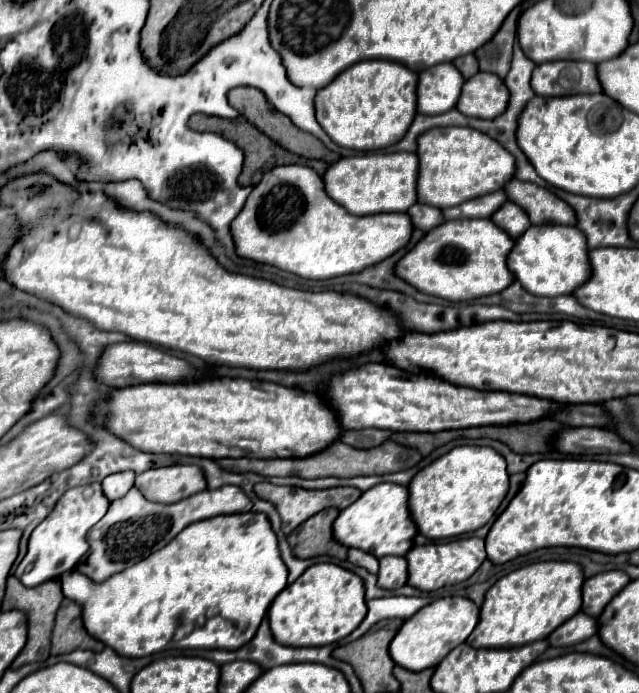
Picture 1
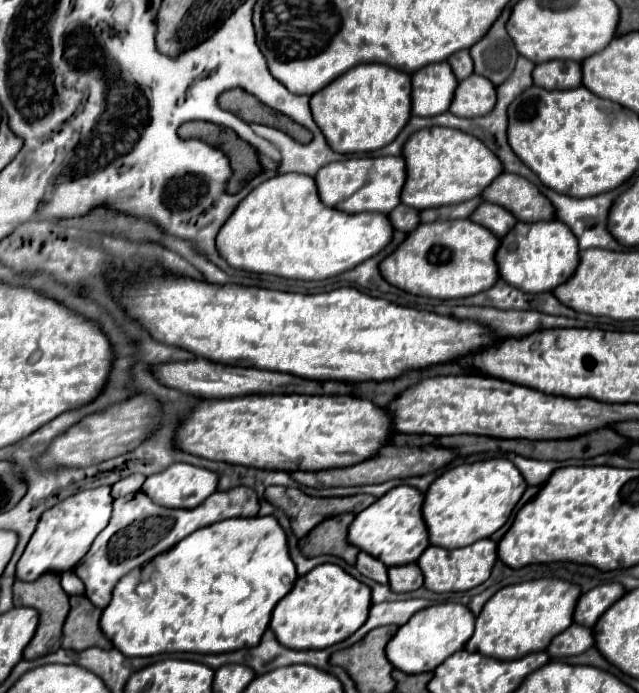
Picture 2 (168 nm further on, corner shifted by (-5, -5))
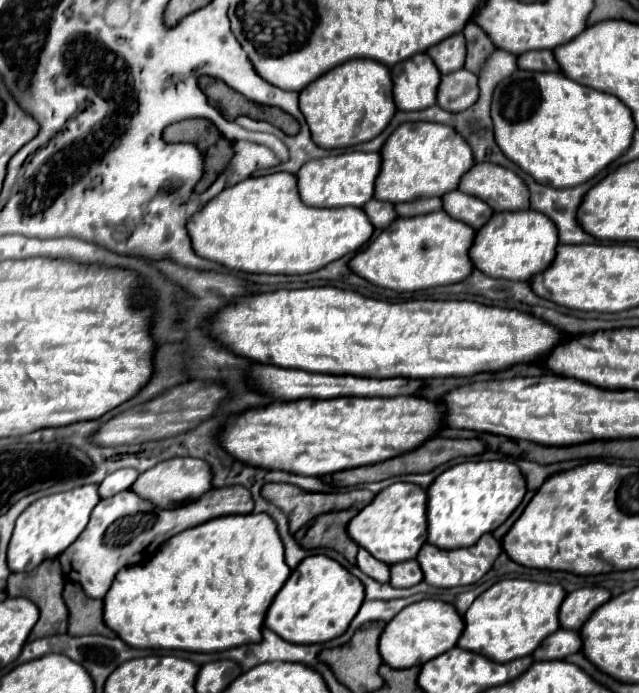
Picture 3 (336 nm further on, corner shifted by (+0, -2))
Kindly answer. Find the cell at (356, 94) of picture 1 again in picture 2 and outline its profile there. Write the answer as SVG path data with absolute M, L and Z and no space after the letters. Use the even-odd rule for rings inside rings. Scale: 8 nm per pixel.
M361 63L361 67L349 69L345 75L339 75L333 83L329 83L329 87L323 87L321 91L317 91L317 93L311 97L309 107L311 107L311 113L313 113L313 119L315 119L317 127L323 131L323 135L325 135L325 139L327 139L327 145L329 145L333 151L337 151L337 153L367 153L367 151L377 151L377 149L389 145L389 143L399 135L399 131L405 127L405 123L407 123L409 117L411 117L411 77L409 77L407 73L397 71L397 69L393 69L393 67L389 67L389 65L383 65L383 63Z

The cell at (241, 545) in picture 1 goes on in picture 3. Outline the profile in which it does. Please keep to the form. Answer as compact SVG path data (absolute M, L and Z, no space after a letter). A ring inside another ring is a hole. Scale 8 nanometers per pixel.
M236 514L236 516L212 518L212 520L204 522L204 524L198 524L194 528L188 528L188 530L172 536L168 542L162 544L160 552L150 562L122 568L116 574L112 588L104 596L104 624L110 630L114 630L118 634L118 638L124 640L132 648L166 648L166 650L188 650L188 652L222 652L222 650L228 650L228 648L236 648L236 646L252 644L252 642L260 640L260 632L262 632L266 608L272 604L274 596L284 586L284 582L288 580L288 576L290 576L290 568L284 562L284 544L280 540L280 534L278 534L278 528L276 528L274 520L268 514L244 514L244 516Z

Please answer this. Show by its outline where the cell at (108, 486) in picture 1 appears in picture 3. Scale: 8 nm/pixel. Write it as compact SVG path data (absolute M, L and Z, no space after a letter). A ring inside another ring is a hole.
M124 468L124 470L114 472L112 476L106 476L104 482L100 484L100 490L98 490L100 498L110 498L122 490L128 490L138 476L140 474L134 468Z

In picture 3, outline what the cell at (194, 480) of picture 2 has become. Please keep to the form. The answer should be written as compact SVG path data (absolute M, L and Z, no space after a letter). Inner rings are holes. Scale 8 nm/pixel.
M196 458L164 460L140 474L138 480L132 484L132 490L138 496L162 508L178 508L180 504L186 504L188 500L196 500L196 496L202 496L204 492L208 492L208 488L212 488L212 470L208 462Z

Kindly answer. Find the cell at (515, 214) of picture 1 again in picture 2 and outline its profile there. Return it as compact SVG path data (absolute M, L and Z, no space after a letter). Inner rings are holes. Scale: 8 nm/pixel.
M481 203L481 207L477 207L477 211L473 213L473 223L483 225L485 229L489 229L495 237L503 237L509 233L509 227L513 227L517 223L517 219L503 207L495 205L495 203Z

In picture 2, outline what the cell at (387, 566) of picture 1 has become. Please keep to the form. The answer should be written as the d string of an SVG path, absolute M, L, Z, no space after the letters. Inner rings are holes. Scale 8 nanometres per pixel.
M417 563L389 567L389 587L397 593L409 593L423 585L423 575Z

